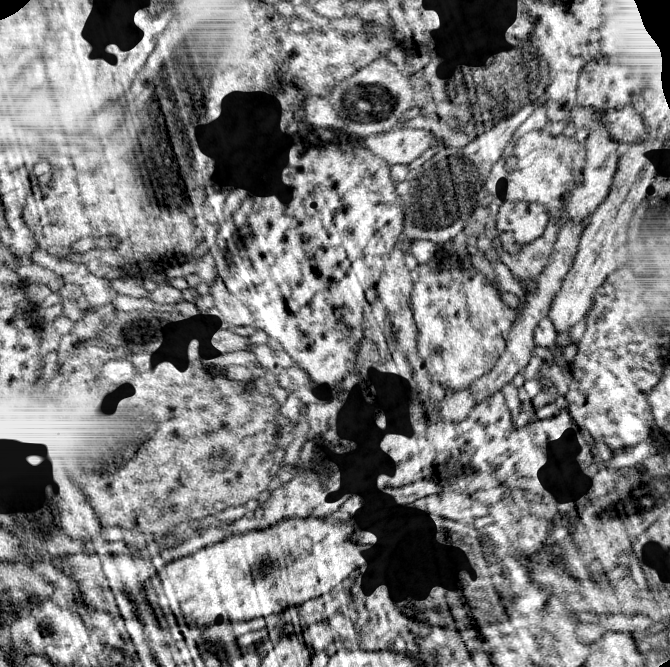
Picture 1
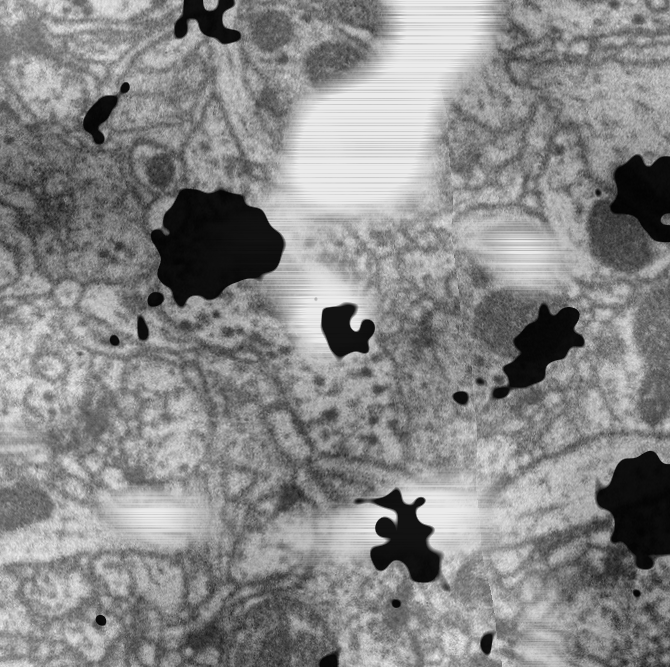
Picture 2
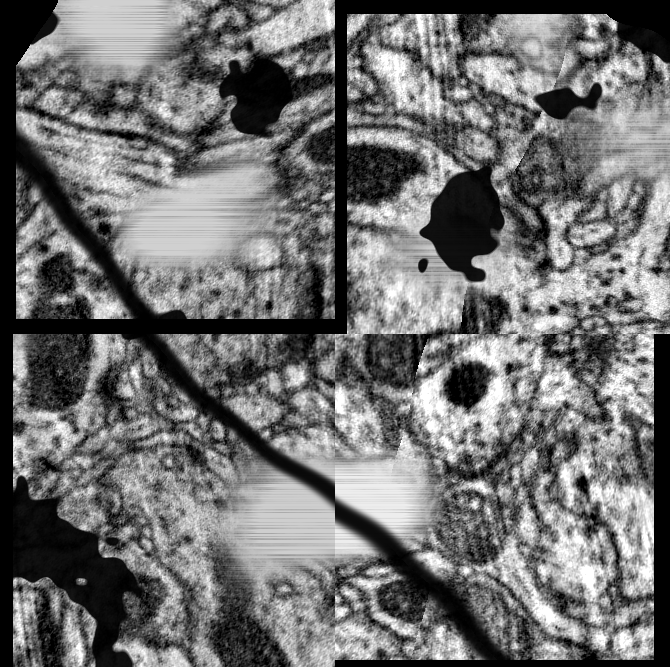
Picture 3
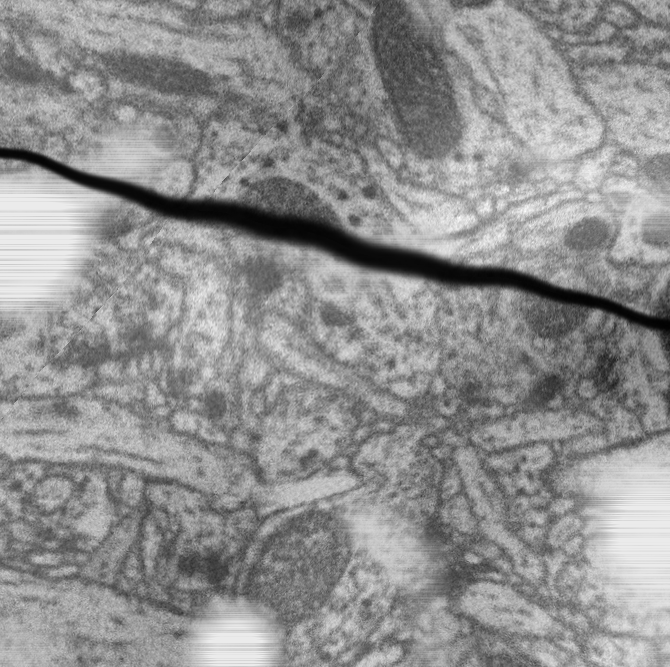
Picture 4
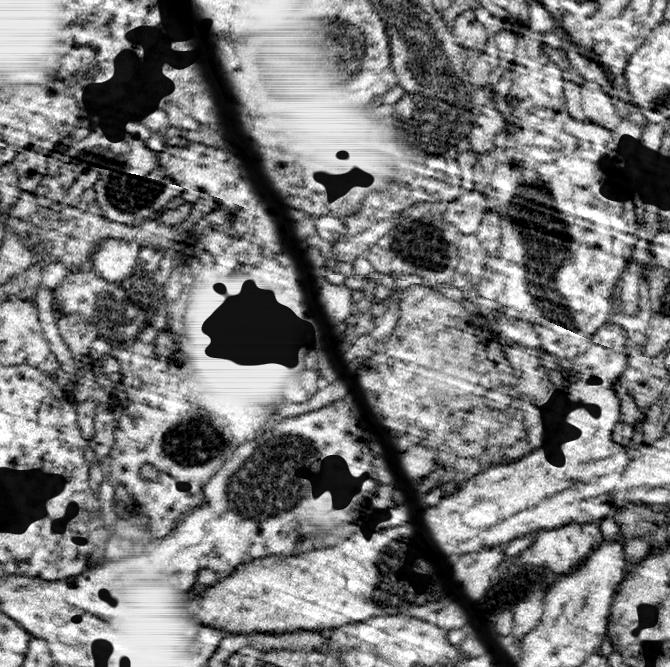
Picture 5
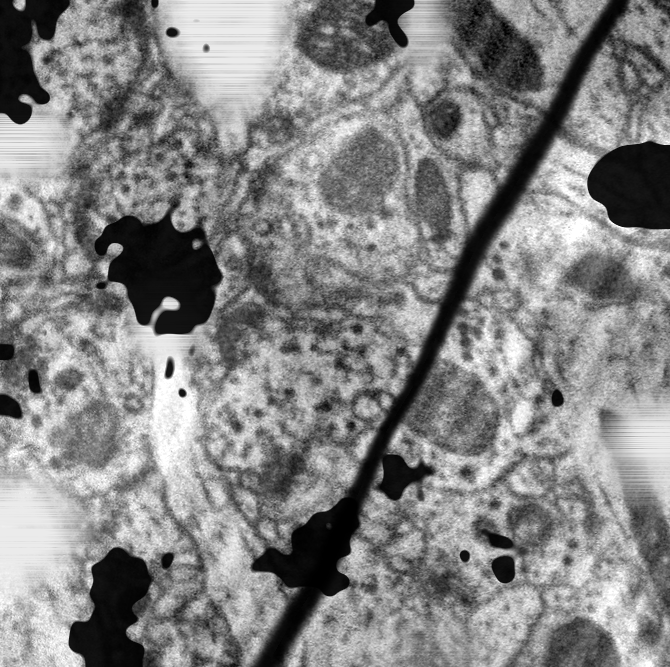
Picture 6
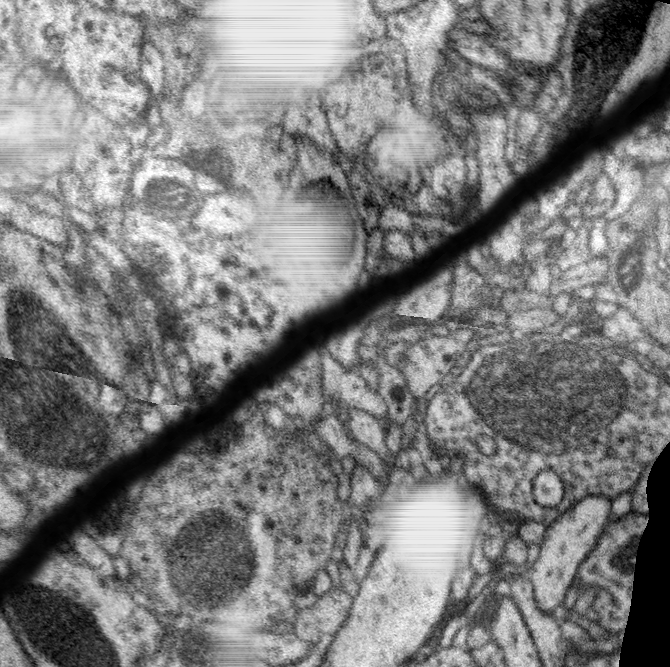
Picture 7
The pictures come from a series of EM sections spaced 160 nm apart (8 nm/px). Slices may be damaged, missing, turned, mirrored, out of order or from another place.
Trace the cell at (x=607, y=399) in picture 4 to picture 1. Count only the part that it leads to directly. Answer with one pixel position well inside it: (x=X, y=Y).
(x=77, y=523)

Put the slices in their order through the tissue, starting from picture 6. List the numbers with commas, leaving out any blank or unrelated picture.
6, 4, 2, 7, 1, 3, 5

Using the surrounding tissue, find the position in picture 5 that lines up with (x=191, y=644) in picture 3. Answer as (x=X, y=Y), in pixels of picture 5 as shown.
(x=243, y=61)

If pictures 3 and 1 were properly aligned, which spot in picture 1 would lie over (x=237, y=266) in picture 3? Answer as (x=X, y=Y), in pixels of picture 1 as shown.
(x=204, y=447)

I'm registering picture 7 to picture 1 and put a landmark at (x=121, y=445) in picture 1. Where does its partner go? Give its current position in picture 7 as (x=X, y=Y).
(x=221, y=553)

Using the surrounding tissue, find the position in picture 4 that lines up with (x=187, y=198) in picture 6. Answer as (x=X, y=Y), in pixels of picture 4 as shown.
(x=536, y=463)

